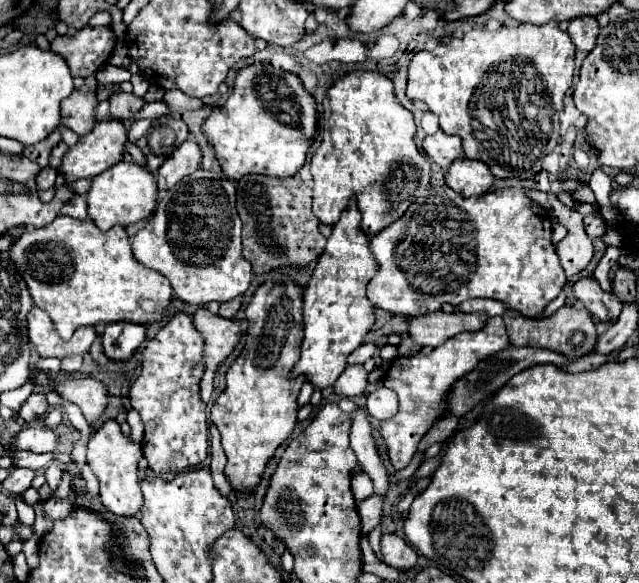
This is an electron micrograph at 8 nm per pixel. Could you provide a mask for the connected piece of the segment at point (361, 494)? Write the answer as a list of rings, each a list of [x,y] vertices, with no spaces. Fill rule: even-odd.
[[[357,474],[351,480],[351,490],[355,494],[355,502],[359,504],[359,502],[367,500],[369,496],[373,496],[373,482],[367,474]]]

